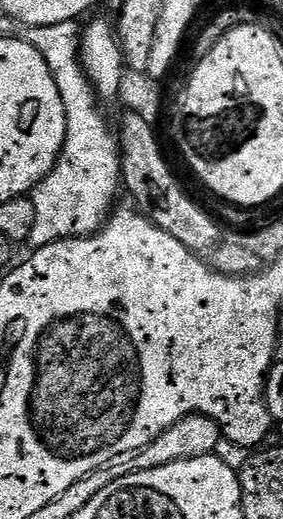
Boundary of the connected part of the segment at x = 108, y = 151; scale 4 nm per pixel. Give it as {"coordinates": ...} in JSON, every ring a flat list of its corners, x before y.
{"coordinates":[[74,20,57,26,23,26,18,39,29,42,45,58,49,70,55,73,57,90,67,115,65,146,55,168,35,187,33,199,37,222,29,241,32,249,44,248,58,240,75,240,79,236,94,236,107,223,116,207,115,195,121,192,121,157,113,128,99,113,100,101,95,87,87,79,81,59,81,28]]}

